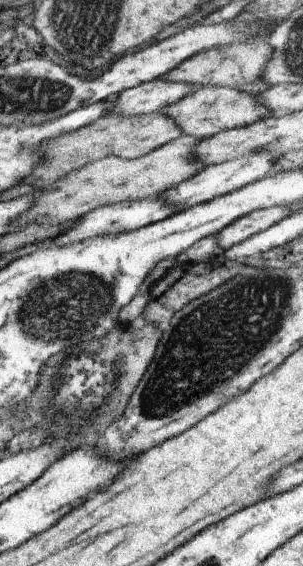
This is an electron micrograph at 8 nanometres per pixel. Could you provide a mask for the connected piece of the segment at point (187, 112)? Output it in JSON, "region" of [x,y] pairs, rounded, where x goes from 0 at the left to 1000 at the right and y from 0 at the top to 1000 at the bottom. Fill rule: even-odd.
{"region":[[[650,152],[620,168],[541,189],[531,200],[584,217],[601,239],[690,244],[729,231],[805,224],[888,207],[888,196],[848,180],[845,170],[756,152]]]}

